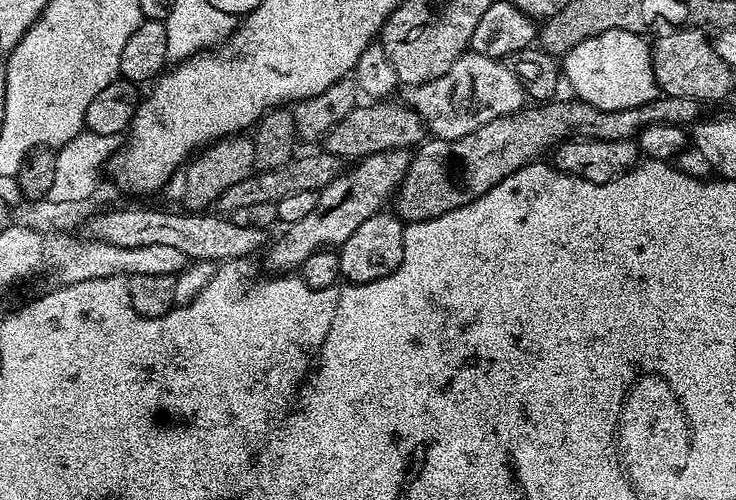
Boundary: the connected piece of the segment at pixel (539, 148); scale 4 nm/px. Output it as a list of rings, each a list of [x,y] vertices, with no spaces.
[[[657,95],[656,99],[642,106],[626,110],[598,110],[583,100],[553,99],[535,106],[525,106],[520,111],[494,118],[486,126],[478,126],[476,132],[453,140],[428,138],[412,152],[410,170],[402,178],[394,193],[395,215],[405,222],[438,218],[450,210],[458,210],[474,198],[482,198],[502,178],[510,178],[528,164],[535,164],[543,152],[571,140],[573,137],[585,140],[630,140],[639,137],[640,132],[651,124],[678,124],[691,126],[701,119],[701,101],[685,96]]]

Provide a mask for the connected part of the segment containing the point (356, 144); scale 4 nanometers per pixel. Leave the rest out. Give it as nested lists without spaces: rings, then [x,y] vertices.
[[[368,102],[365,108],[364,105],[357,106],[353,112],[346,114],[346,118],[342,118],[342,122],[338,122],[338,126],[331,128],[324,137],[323,151],[339,156],[343,161],[356,162],[362,156],[386,150],[415,149],[426,136],[424,119],[407,103],[388,103],[392,102]]]

